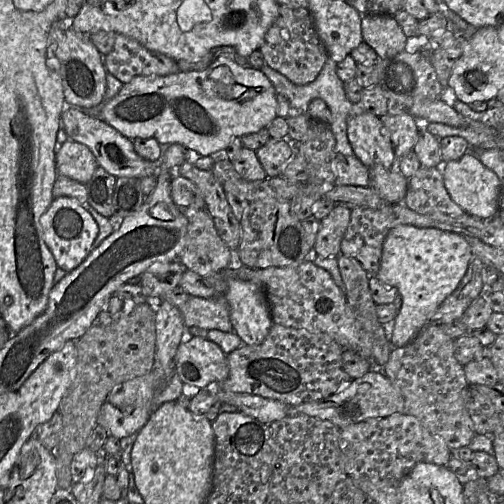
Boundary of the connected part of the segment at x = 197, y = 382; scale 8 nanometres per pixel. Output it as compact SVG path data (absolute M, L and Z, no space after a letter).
M186 337L177 349L174 363L183 384L201 389L222 382L229 375L227 354L205 338Z

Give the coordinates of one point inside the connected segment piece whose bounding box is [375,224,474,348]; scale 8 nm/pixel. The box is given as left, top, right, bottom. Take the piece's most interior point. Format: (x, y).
(426, 264)

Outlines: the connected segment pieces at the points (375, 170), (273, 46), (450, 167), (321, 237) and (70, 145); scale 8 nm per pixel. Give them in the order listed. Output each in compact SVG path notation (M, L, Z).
M382 165L369 168L370 184L379 196L389 204L403 202L407 192L408 179L398 170L388 170Z
M281 6L279 16L268 29L259 51L266 65L280 72L296 85L305 85L314 81L329 59L308 7Z
M468 152L457 160L444 162L441 170L450 197L466 213L482 219L492 219L497 216L503 185L496 173L486 167L473 152Z
M335 206L320 220L320 228L312 247L315 254L324 258L337 258L340 255L341 241L351 217L351 209Z
M68 139L57 146L56 169L59 176L87 184L97 168L97 160L86 145Z

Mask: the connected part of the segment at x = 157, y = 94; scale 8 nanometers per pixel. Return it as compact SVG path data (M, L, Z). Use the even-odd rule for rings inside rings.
M218 57L201 70L158 76L136 76L105 104L100 118L129 139L154 138L162 146L178 143L201 156L225 150L234 138L257 132L277 117L278 98L274 85L259 69L242 66L227 57Z

